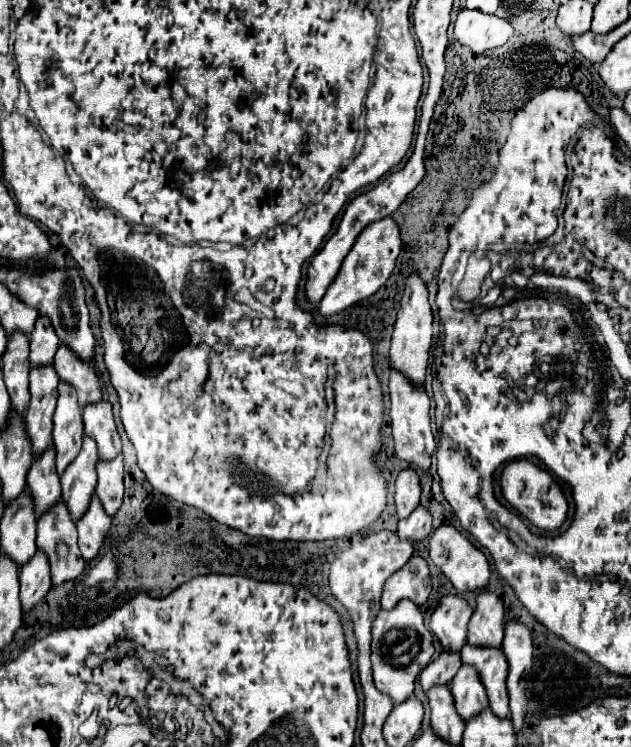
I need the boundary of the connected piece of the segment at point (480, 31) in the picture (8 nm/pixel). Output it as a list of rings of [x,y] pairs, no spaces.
[[[460,10],[454,24],[456,38],[468,46],[474,54],[482,54],[490,48],[502,46],[516,32],[508,20],[494,14],[484,14],[480,10]]]

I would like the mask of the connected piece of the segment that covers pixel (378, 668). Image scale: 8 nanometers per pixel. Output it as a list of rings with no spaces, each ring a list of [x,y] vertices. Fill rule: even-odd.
[[[400,600],[392,610],[382,610],[372,624],[372,670],[380,692],[390,694],[394,704],[414,694],[416,678],[428,666],[434,654],[432,632],[424,626],[420,608],[412,600]]]

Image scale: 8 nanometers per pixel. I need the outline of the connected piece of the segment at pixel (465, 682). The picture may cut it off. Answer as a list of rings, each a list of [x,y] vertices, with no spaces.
[[[462,666],[454,680],[450,682],[450,690],[456,700],[456,710],[458,714],[468,720],[488,704],[488,696],[484,694],[484,684],[480,678],[476,678],[476,670],[472,666]]]

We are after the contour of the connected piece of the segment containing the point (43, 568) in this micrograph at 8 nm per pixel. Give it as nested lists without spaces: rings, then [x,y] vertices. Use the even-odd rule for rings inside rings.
[[[38,550],[22,568],[20,568],[20,602],[24,610],[30,610],[38,604],[46,592],[50,590],[50,570],[48,570],[48,556]]]

